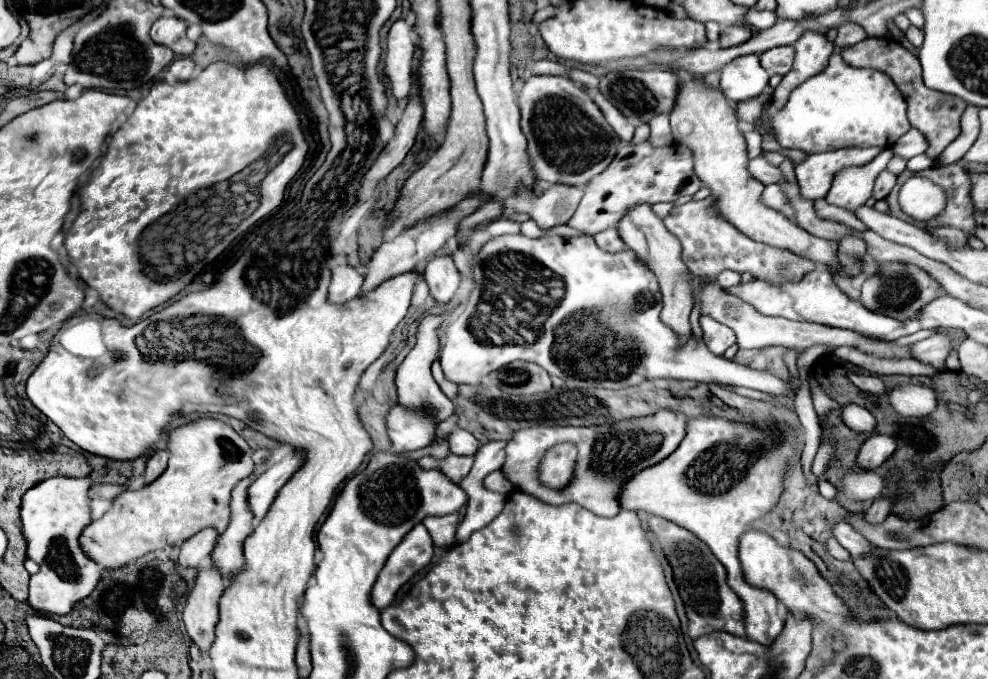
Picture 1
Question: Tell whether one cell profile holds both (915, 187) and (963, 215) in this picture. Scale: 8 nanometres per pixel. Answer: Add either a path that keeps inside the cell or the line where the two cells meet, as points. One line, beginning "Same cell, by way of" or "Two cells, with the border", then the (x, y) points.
Two cells, with the border (917, 174), (921, 177), (929, 178), (938, 186), (941, 186), (947, 196), (947, 206), (944, 212), (928, 223), (919, 224)

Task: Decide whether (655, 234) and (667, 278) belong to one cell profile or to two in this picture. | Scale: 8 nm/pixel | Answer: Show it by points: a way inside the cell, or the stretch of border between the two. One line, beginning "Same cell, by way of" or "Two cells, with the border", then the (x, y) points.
Same cell, by way of (671, 256)

